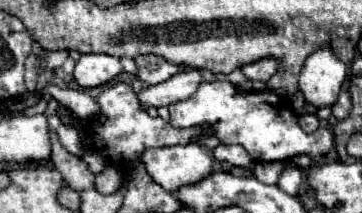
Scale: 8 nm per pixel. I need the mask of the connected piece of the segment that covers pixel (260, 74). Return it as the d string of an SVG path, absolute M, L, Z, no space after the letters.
M263 58L259 62L253 64L245 64L241 68L241 72L245 74L245 78L249 80L259 80L259 82L267 82L277 70L277 62L273 58Z

